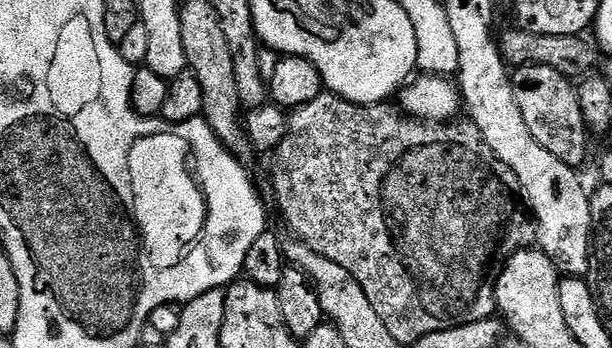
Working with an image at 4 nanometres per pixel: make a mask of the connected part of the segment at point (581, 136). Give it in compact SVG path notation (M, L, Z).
M544 64L517 67L510 75L510 83L512 96L516 96L524 124L528 124L528 132L536 136L536 144L540 144L540 148L548 148L556 160L564 160L564 164L575 168L581 167L592 138L586 129L584 112L580 112L575 83L556 72L556 68L544 68Z

